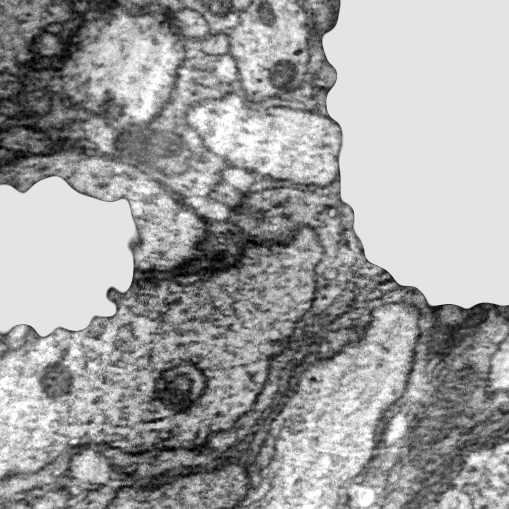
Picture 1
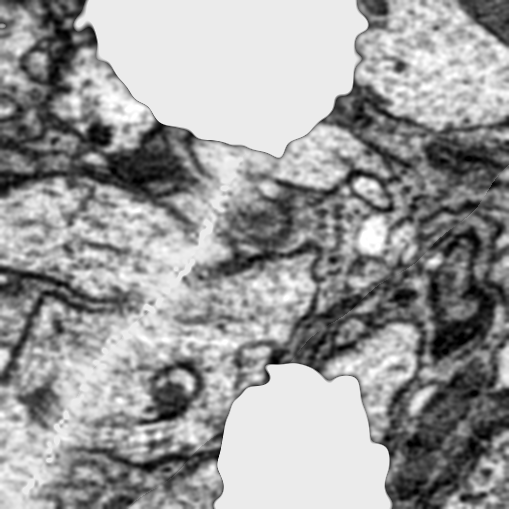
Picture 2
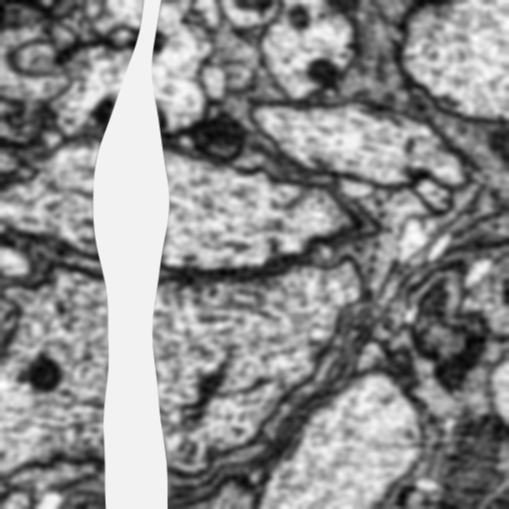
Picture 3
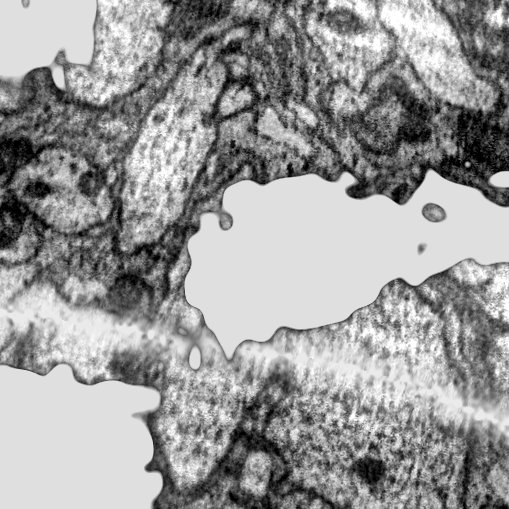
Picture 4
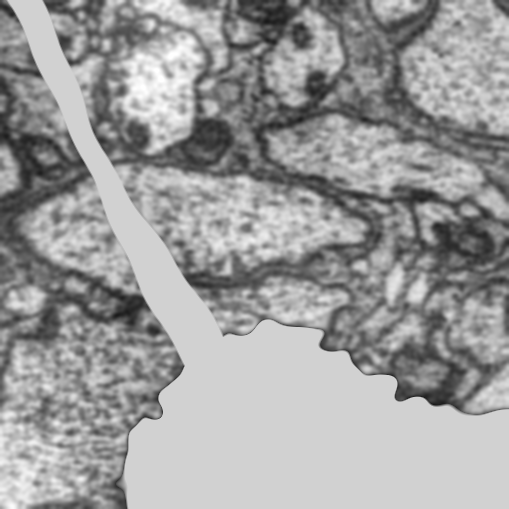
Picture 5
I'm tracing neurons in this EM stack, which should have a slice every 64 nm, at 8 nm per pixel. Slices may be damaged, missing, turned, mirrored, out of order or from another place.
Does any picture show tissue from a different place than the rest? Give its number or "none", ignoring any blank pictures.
none

